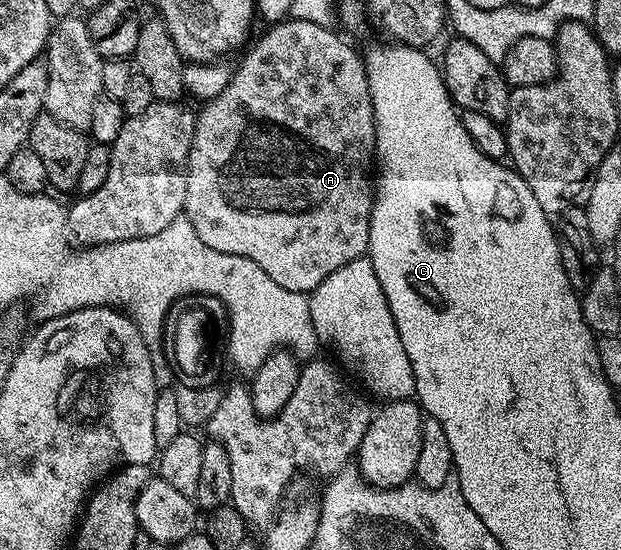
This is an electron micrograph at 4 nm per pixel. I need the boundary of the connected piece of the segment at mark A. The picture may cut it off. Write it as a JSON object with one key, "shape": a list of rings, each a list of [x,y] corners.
{"shape":[[[285,19],[283,21],[277,21],[271,27],[268,27],[268,30],[266,30],[256,42],[253,40],[251,44],[247,46],[247,49],[249,48],[248,54],[241,59],[240,66],[235,66],[235,68],[232,69],[232,77],[226,83],[226,87],[214,100],[207,102],[207,104],[201,108],[204,110],[199,110],[199,112],[195,114],[196,130],[193,133],[192,146],[189,151],[188,168],[185,171],[186,193],[182,213],[183,216],[188,218],[188,222],[194,227],[194,231],[198,231],[198,239],[202,239],[202,243],[206,243],[206,247],[214,247],[214,251],[226,251],[226,255],[242,255],[246,259],[258,263],[258,267],[262,267],[262,271],[266,271],[266,275],[270,275],[270,279],[274,279],[274,283],[278,283],[278,287],[286,287],[286,291],[298,291],[305,295],[311,294],[312,290],[318,287],[318,283],[322,283],[322,279],[326,279],[326,275],[334,275],[334,271],[338,271],[338,267],[346,267],[346,263],[365,256],[368,252],[368,240],[370,239],[370,215],[372,214],[372,199],[374,196],[374,154],[376,151],[374,107],[372,106],[372,96],[370,95],[370,87],[368,86],[368,76],[364,70],[363,56],[361,56],[359,52],[356,54],[334,30],[335,28],[327,25]]]}

